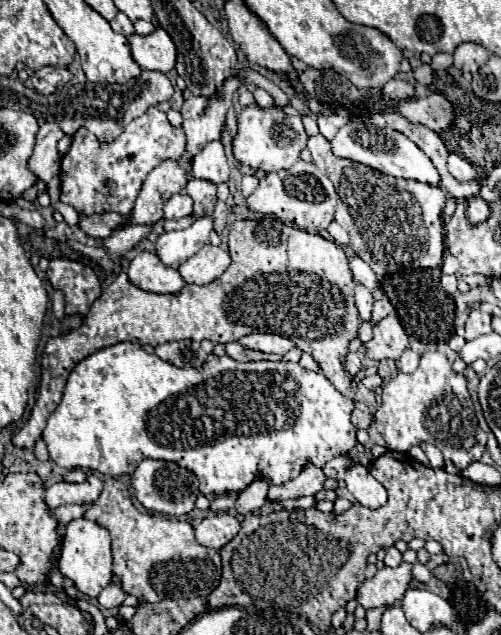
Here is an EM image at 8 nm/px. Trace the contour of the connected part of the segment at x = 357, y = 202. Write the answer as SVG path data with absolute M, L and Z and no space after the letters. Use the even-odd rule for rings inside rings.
M310 137L308 149L314 165L338 189L342 203L336 219L348 231L350 247L378 277L398 273L402 269L428 269L440 265L444 251L440 213L446 203L446 195L440 187L396 179L362 163L336 157L330 149L330 141L324 137ZM418 209L422 213L422 223L418 223Z

